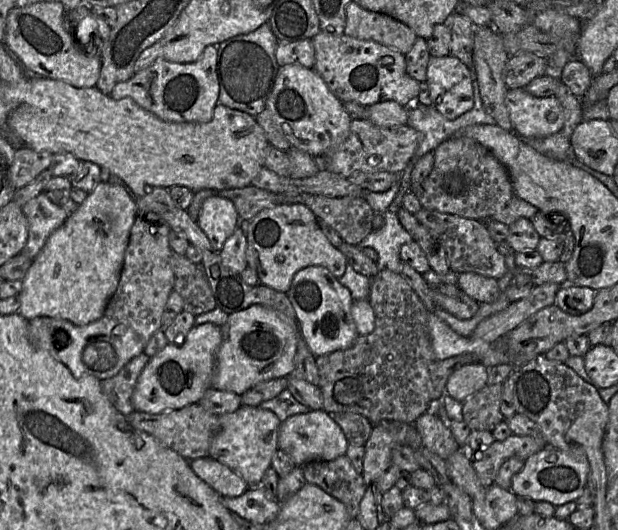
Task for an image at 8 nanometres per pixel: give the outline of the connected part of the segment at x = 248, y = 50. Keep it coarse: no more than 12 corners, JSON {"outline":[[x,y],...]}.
{"outline":[[268,23],[217,45],[218,103],[256,117],[279,65]]}

